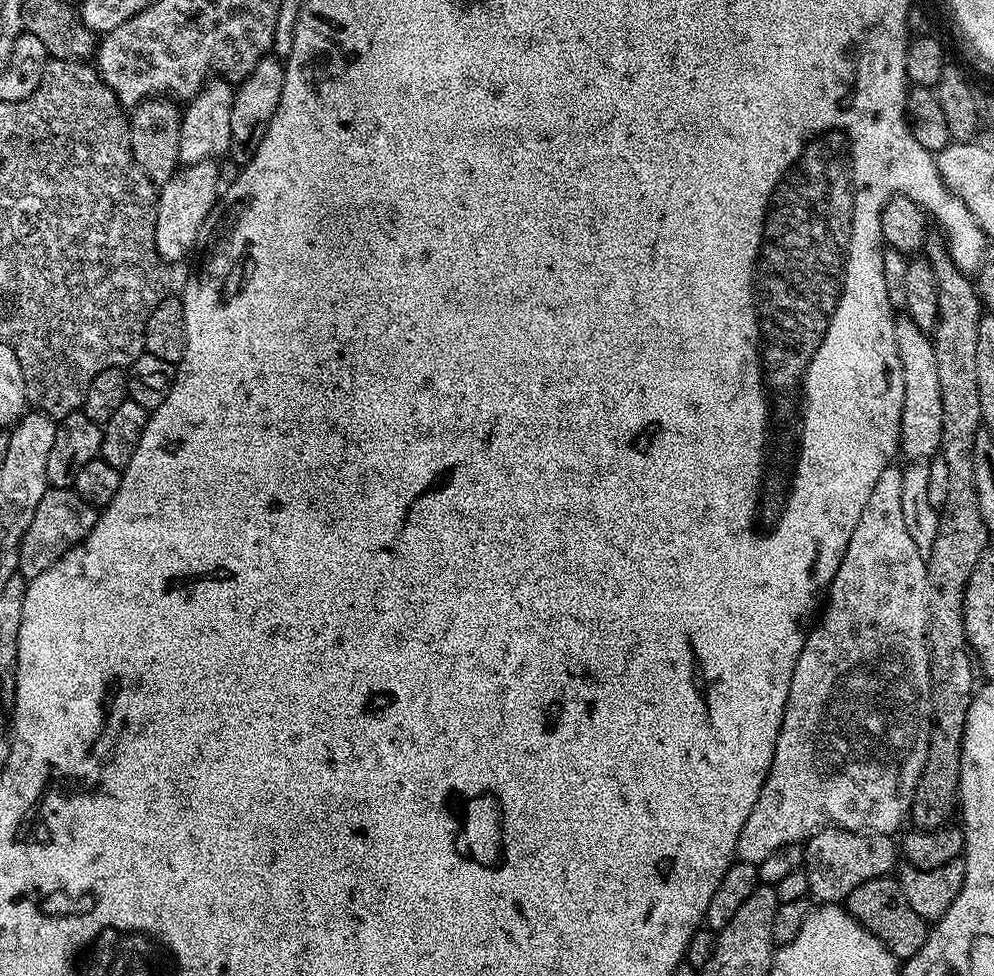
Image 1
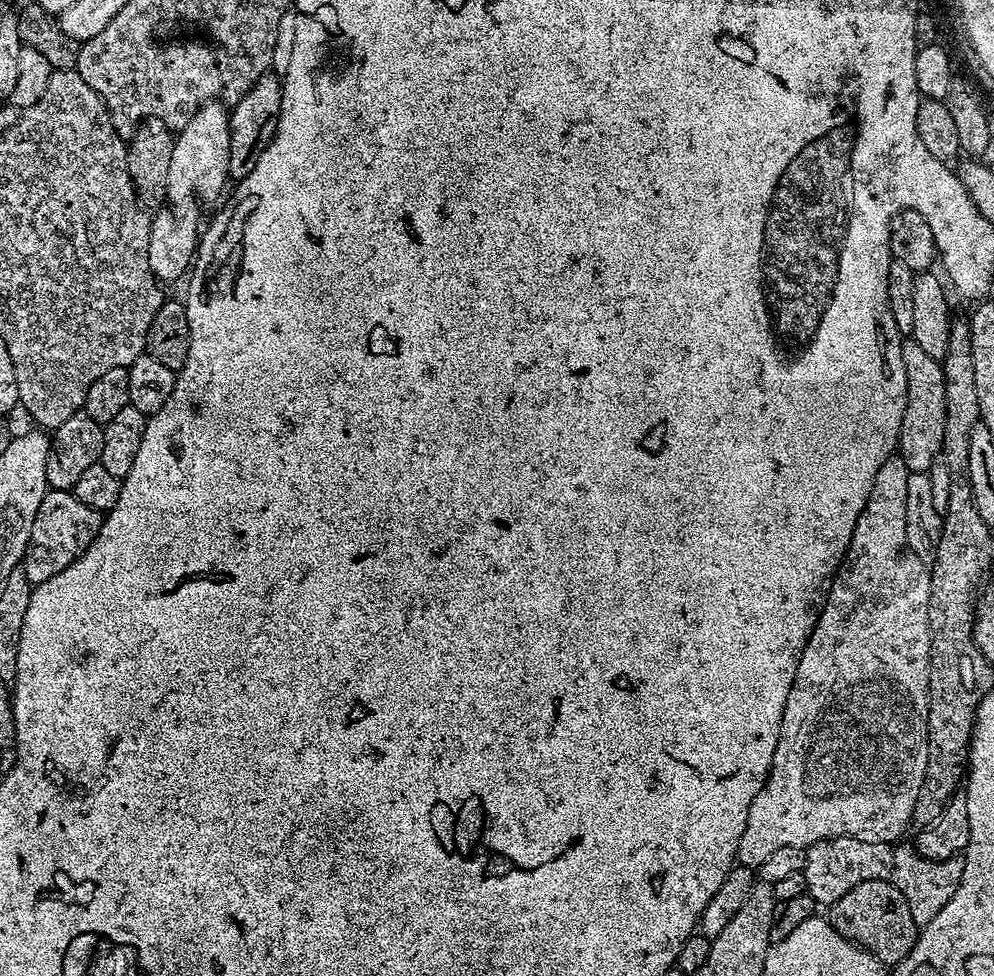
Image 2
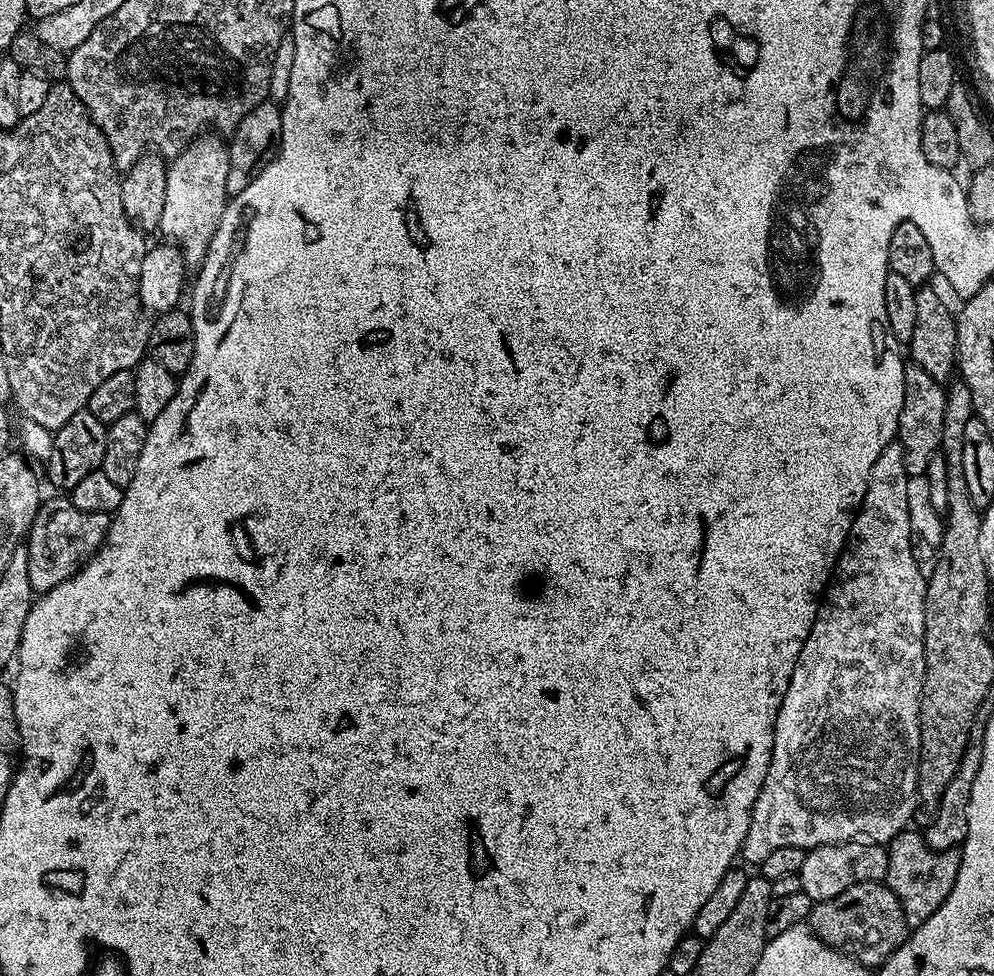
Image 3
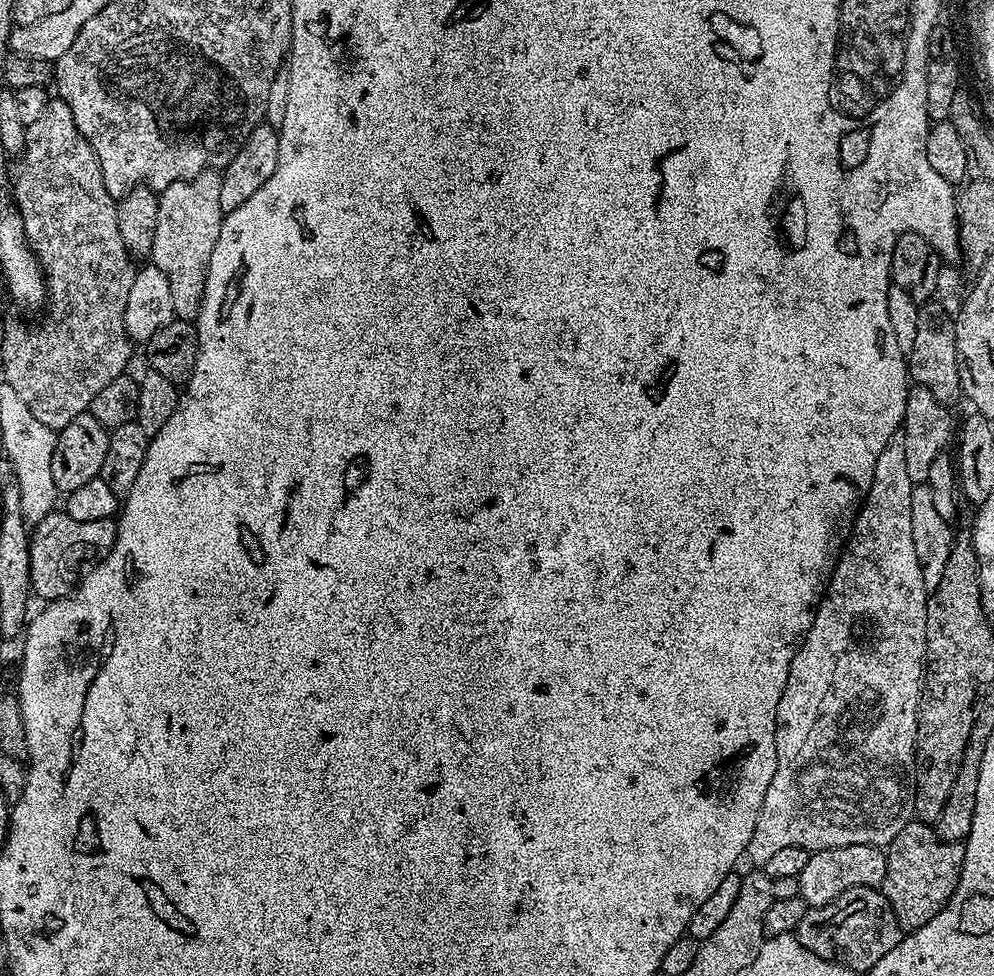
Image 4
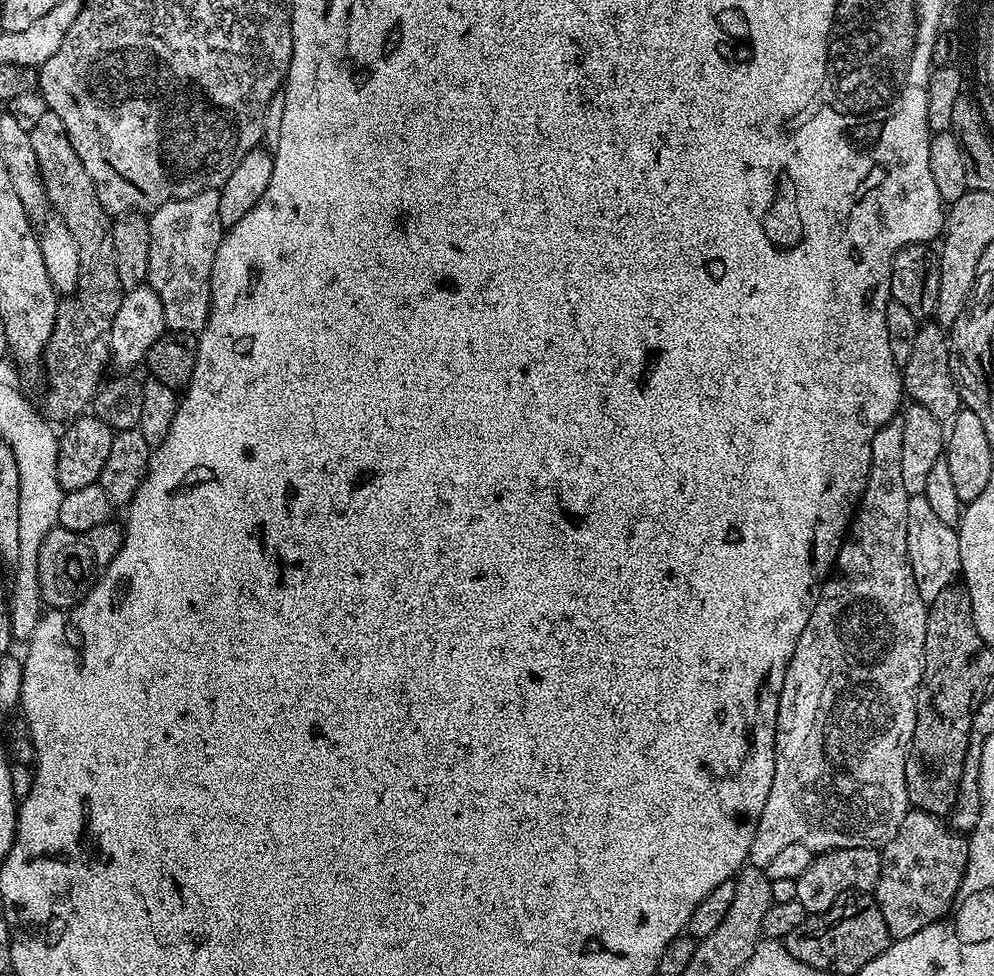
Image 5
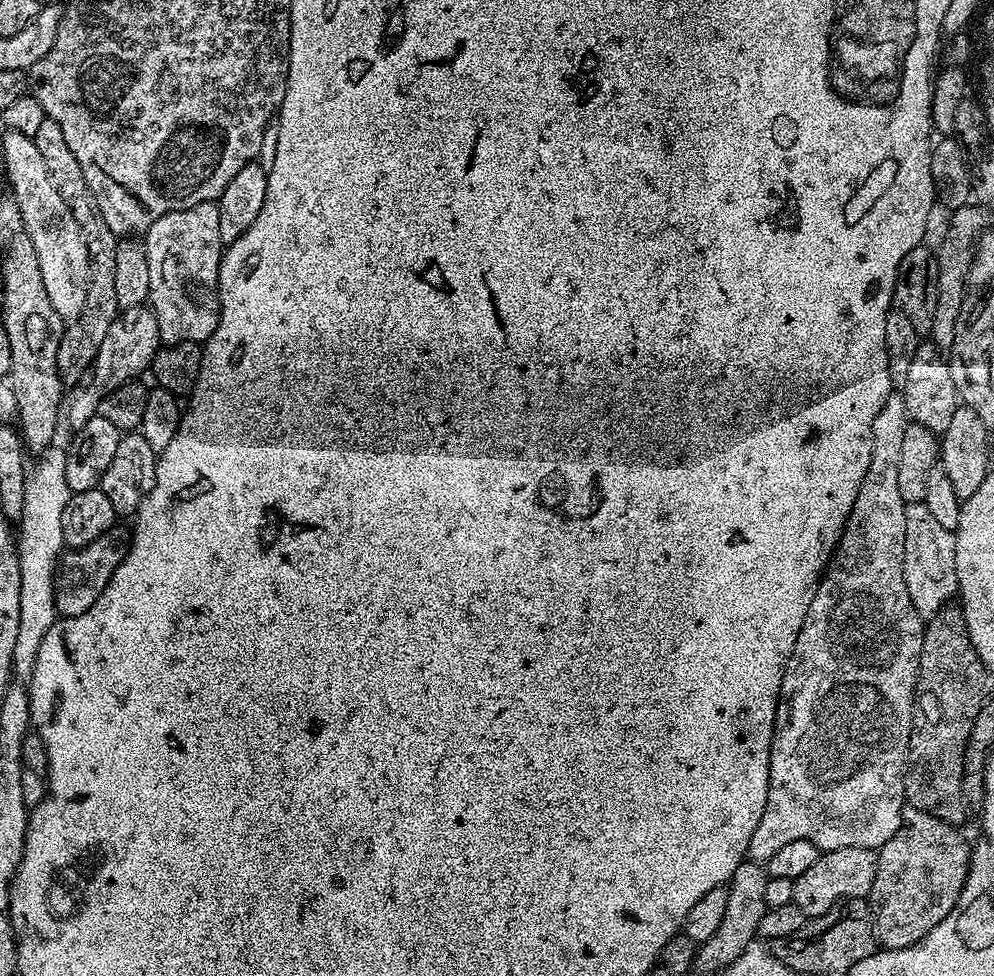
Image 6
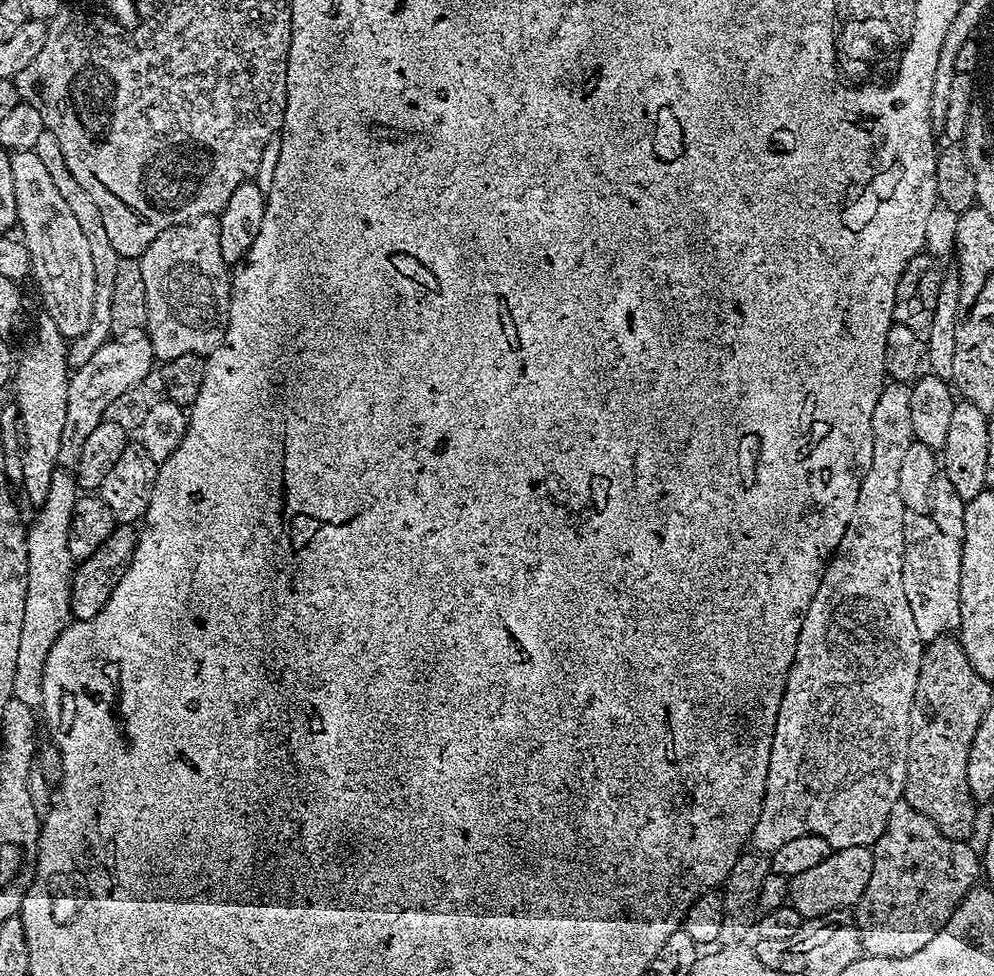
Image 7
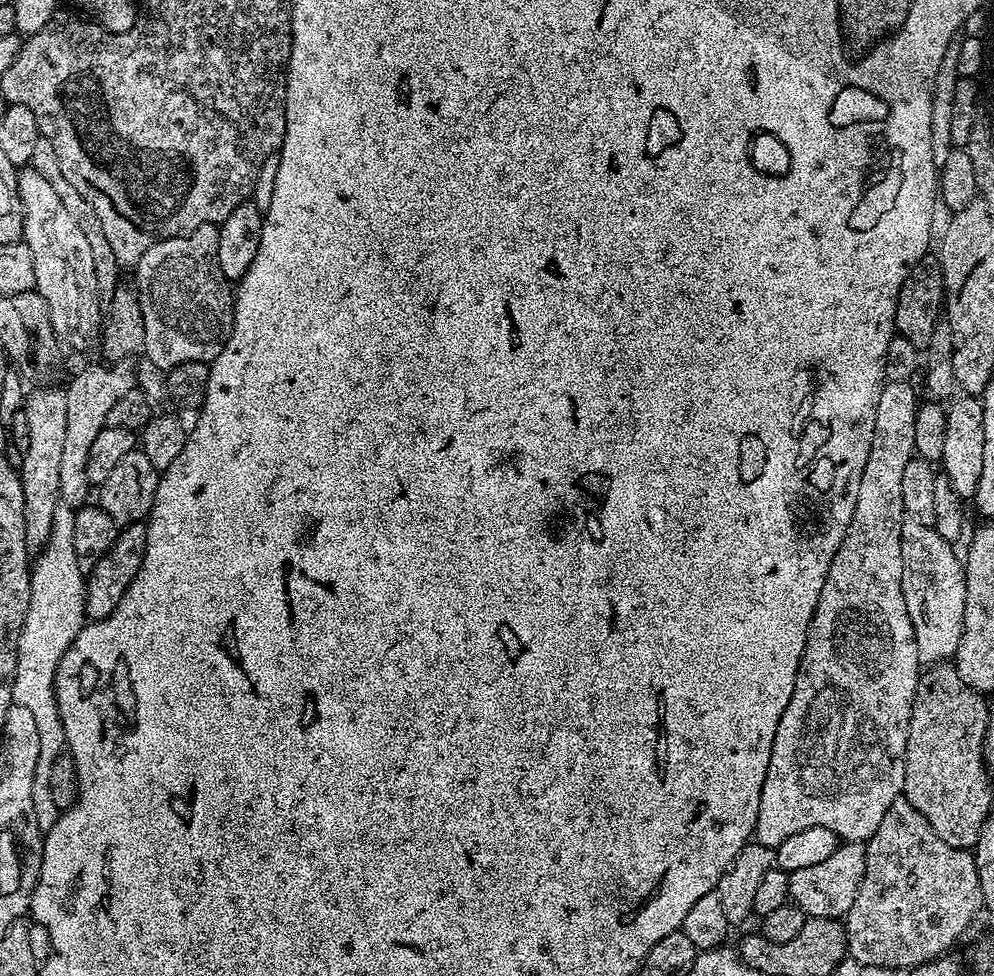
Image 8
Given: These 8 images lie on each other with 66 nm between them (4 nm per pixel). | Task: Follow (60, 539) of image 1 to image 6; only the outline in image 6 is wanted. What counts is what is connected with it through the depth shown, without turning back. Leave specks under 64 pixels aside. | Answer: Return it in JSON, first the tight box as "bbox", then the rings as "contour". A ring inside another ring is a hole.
{"bbox":[56,526,132,617],"contour":[[[114,526],[106,530],[106,534],[94,538],[94,542],[81,548],[68,548],[61,555],[56,566],[56,610],[61,617],[86,614],[86,610],[98,602],[98,594],[106,590],[110,578],[114,578],[114,570],[118,570],[132,544],[131,531],[120,527]]]}

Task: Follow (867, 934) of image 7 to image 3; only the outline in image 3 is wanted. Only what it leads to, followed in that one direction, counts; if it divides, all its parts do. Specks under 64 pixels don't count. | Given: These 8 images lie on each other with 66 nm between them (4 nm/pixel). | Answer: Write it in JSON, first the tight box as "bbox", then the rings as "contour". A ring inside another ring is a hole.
{"bbox":[886,831,960,929],"contour":[[[912,831],[899,832],[886,845],[888,854],[886,883],[902,906],[902,914],[906,914],[909,929],[922,926],[922,922],[926,922],[926,918],[930,918],[930,914],[934,914],[934,910],[938,910],[938,906],[946,902],[950,890],[954,890],[954,878],[958,878],[960,865],[960,848],[939,852],[924,841],[919,831]]]}

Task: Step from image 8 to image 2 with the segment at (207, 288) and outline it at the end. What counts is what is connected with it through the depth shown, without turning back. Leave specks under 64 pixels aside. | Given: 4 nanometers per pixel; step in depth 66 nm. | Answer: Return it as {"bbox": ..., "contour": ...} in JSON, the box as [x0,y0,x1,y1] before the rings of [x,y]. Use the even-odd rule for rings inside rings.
{"bbox":[168,102,230,200],"contour":[[[219,102],[204,104],[192,115],[190,122],[175,133],[176,145],[170,154],[170,178],[168,200],[188,200],[197,196],[200,200],[221,199],[224,183],[229,183],[230,162],[230,112]]]}

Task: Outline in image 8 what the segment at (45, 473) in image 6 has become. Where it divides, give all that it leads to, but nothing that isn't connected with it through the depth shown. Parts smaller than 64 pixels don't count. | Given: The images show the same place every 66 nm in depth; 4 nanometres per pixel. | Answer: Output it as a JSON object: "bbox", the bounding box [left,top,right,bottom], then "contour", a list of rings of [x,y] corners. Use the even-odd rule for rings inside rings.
{"bbox":[12,502,86,706],"contour":[[[61,502],[54,510],[54,520],[52,529],[48,535],[46,546],[35,557],[34,563],[30,568],[32,581],[30,582],[30,602],[26,610],[26,618],[22,630],[18,634],[18,650],[16,651],[16,669],[12,679],[12,703],[30,704],[39,706],[39,704],[56,703],[56,671],[58,662],[62,654],[66,652],[72,644],[76,635],[84,629],[86,617],[84,614],[84,585],[86,583],[85,569],[80,566],[80,559],[74,550],[74,518],[75,511],[69,508],[67,504]]]}

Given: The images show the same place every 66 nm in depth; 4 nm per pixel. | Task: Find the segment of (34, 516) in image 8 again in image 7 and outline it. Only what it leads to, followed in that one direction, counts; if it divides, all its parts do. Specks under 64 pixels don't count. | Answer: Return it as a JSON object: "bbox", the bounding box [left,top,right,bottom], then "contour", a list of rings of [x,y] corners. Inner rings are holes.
{"bbox":[14,314,69,506],"contour":[[[40,314],[32,337],[25,342],[24,349],[18,352],[14,364],[14,403],[20,411],[19,426],[24,443],[22,461],[25,476],[19,487],[24,490],[24,496],[32,506],[46,502],[46,494],[50,494],[50,478],[54,478],[60,462],[58,446],[62,446],[62,430],[66,426],[68,405],[68,348],[69,341],[58,330],[58,326],[54,326],[54,318]]]}

